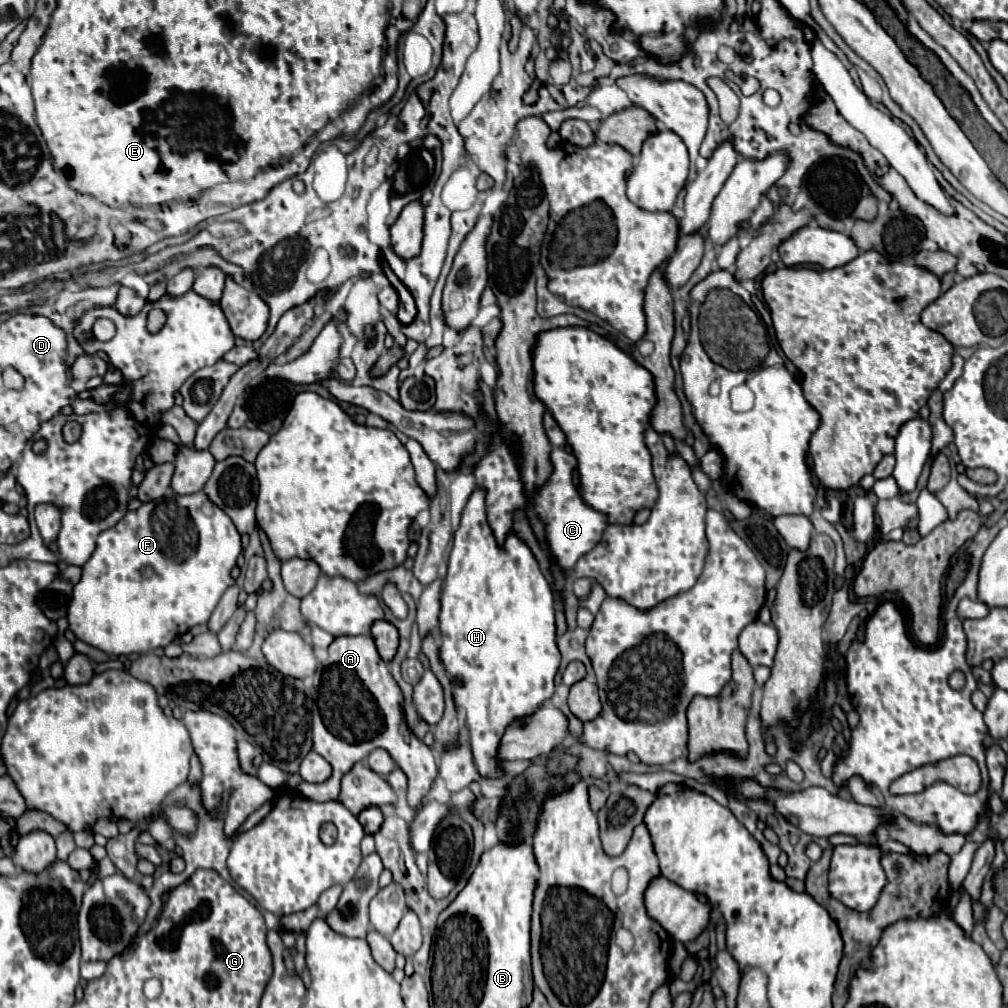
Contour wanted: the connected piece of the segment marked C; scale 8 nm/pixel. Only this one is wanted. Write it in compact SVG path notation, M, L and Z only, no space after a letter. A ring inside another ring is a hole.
M556 447L552 451L552 465L554 465L554 473L548 479L548 483L540 491L536 491L532 499L532 507L546 525L546 539L550 543L548 553L556 557L558 565L570 575L576 561L596 547L608 523L606 523L606 515L594 511L580 499L578 489L572 483L572 471L576 467L576 457L572 453L566 453L562 447Z

